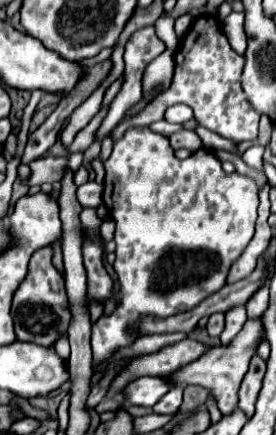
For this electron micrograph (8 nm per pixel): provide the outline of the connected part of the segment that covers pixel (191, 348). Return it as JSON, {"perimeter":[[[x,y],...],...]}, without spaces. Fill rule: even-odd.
{"perimeter":[[[181,340],[177,344],[171,344],[155,354],[149,356],[141,356],[139,360],[129,362],[127,370],[123,370],[111,384],[109,388],[109,398],[115,398],[117,392],[121,392],[121,388],[129,382],[135,380],[143,374],[151,374],[151,376],[167,376],[179,368],[183,368],[185,364],[193,362],[195,358],[199,358],[207,348],[195,340]]]}

